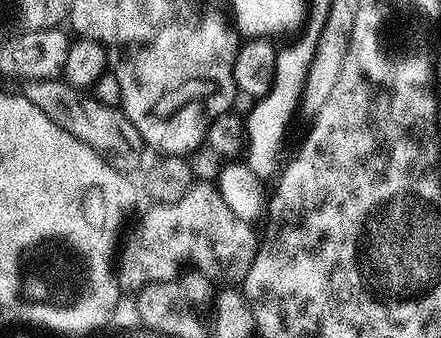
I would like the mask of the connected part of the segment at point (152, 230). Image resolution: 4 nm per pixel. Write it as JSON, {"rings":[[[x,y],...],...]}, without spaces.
{"rings":[[[196,181],[195,185],[189,188],[189,192],[185,192],[185,196],[181,196],[181,200],[177,200],[171,206],[151,204],[148,207],[139,218],[143,223],[140,234],[134,238],[131,245],[122,243],[121,253],[117,258],[117,276],[123,279],[123,284],[130,290],[135,286],[139,288],[139,283],[144,279],[164,278],[167,282],[167,275],[175,278],[181,270],[179,265],[190,258],[190,265],[212,280],[224,278],[227,281],[224,283],[227,284],[242,283],[255,259],[257,234],[251,231],[252,223],[243,222],[241,216],[237,216],[237,212],[233,212],[233,208],[229,208],[229,204],[221,200],[221,192],[214,181]]]}

